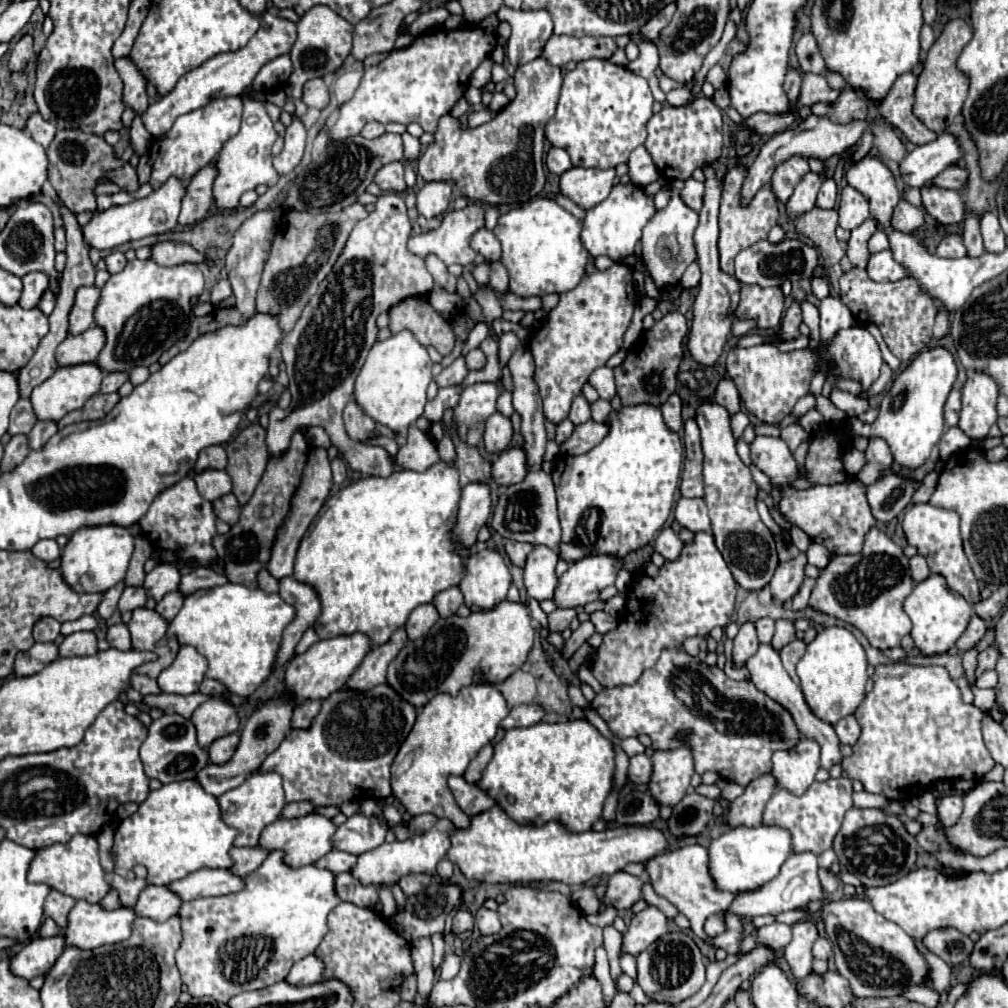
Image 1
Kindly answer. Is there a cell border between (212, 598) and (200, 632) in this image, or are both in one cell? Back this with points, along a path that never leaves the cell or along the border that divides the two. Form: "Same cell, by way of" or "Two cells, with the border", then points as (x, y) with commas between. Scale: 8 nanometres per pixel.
Same cell, by way of (210, 619)

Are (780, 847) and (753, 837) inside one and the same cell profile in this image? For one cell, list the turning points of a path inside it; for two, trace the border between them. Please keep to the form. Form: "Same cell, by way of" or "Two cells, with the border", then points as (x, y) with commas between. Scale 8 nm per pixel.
Same cell, by way of (767, 839)

